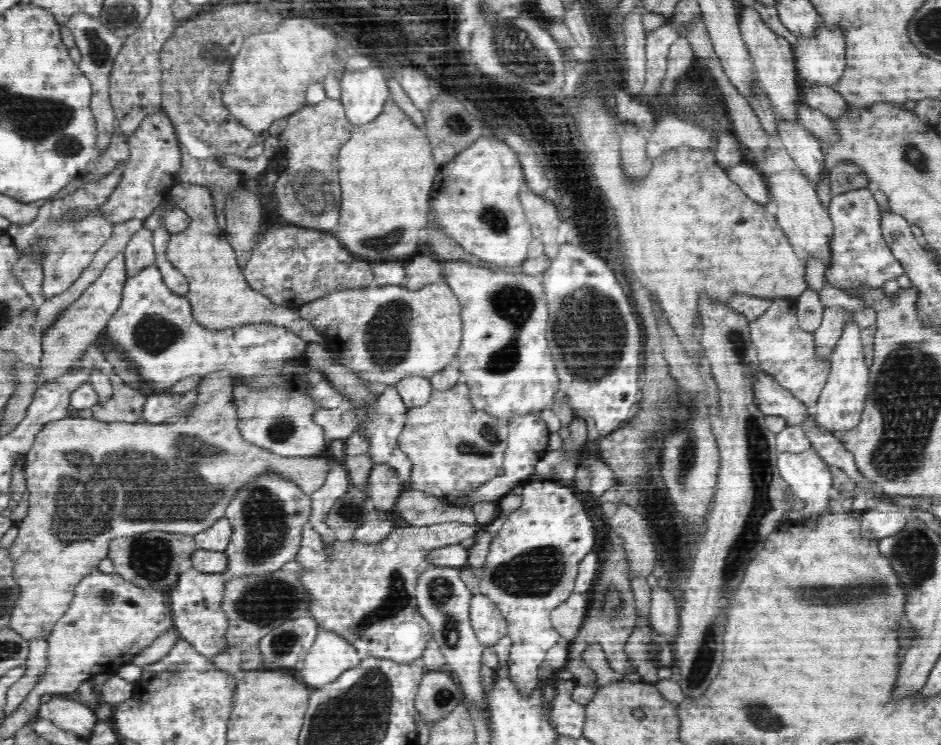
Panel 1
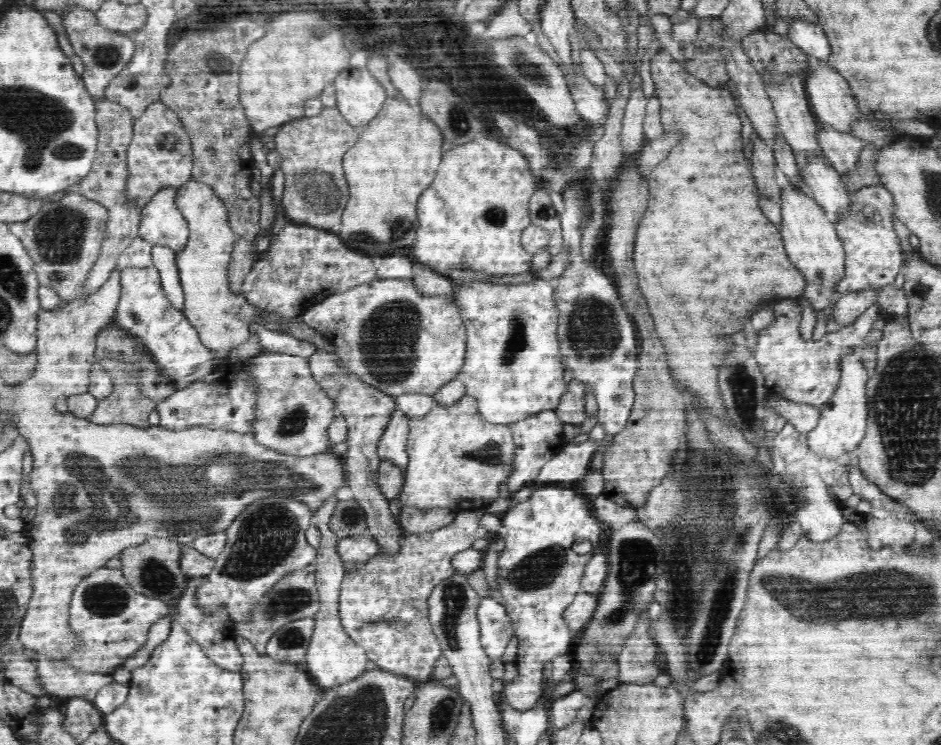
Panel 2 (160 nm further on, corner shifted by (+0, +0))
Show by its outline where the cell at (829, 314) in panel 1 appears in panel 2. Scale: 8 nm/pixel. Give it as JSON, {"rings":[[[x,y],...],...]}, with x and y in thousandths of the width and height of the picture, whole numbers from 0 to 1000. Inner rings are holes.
{"rings":[[[936,387],[928,391],[922,388],[918,393],[894,395],[894,399],[887,404],[883,423],[889,440],[905,435],[925,411],[931,409],[935,392]]]}

